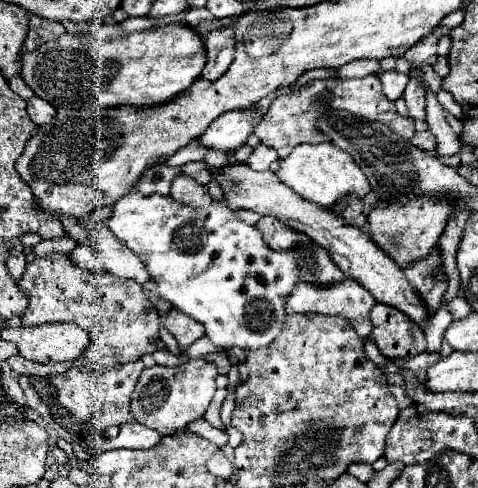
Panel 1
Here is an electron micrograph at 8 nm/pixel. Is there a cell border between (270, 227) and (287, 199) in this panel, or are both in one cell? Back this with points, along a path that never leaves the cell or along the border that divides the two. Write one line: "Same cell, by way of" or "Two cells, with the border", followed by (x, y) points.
Two cells, with the border (258, 216), (271, 215), (272, 217), (277, 217), (288, 227), (305, 233), (312, 241), (326, 249), (339, 268)

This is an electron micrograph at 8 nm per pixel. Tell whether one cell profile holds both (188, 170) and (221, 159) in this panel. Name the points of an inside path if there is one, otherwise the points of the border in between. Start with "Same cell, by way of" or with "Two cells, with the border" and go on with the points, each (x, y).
Two cells, with the border (204, 161), (205, 163), (207, 163), (207, 165), (209, 165), (209, 168), (211, 168), (212, 171)

